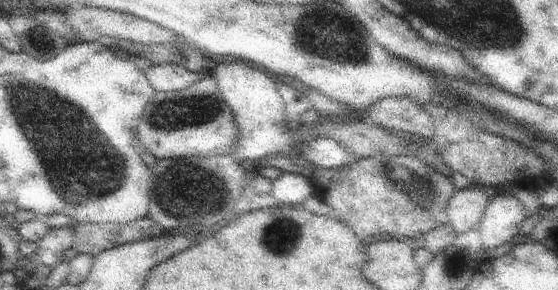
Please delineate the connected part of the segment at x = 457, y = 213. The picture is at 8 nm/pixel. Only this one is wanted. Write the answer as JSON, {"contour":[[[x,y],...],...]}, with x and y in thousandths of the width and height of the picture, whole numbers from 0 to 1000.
{"contour":[[[864,634],[819,655],[801,714],[805,766],[819,810],[860,776],[880,686],[876,655]]]}

